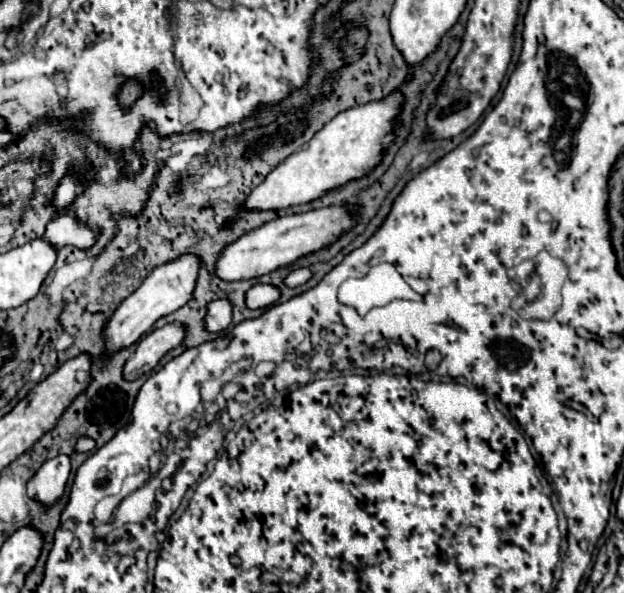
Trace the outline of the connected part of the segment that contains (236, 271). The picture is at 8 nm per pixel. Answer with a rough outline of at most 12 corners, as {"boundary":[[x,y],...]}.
{"boundary":[[346,209],[278,217],[216,257],[224,281],[254,279],[330,245]]}

